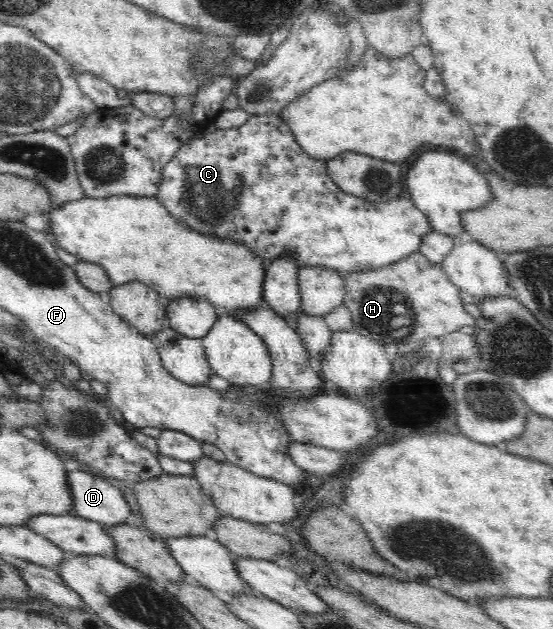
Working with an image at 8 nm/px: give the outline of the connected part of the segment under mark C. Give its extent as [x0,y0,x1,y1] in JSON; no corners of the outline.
[155,114,433,273]

